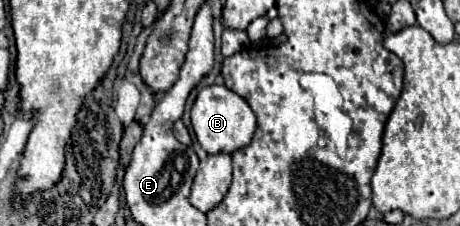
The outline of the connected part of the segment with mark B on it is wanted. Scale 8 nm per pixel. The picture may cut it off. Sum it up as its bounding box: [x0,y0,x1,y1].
[192,84,256,154]

